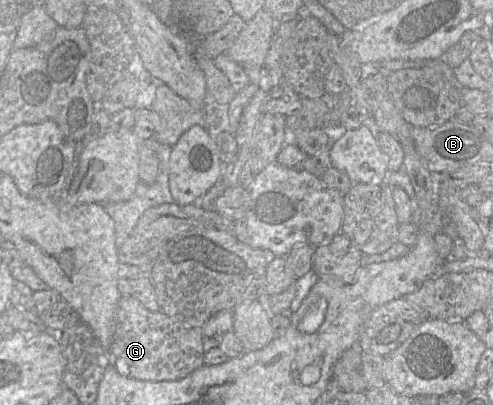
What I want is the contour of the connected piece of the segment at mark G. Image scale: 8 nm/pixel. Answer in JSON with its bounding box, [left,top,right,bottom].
[110,295,204,381]

